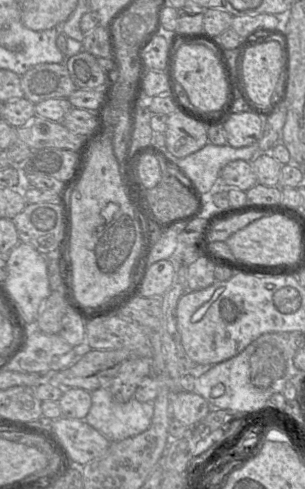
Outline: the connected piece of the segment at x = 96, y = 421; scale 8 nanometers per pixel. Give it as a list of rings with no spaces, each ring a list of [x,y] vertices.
[[[108,387],[91,393],[91,407],[84,420],[110,442],[118,442],[146,431],[153,417],[152,402],[131,398],[125,403],[113,400]]]

